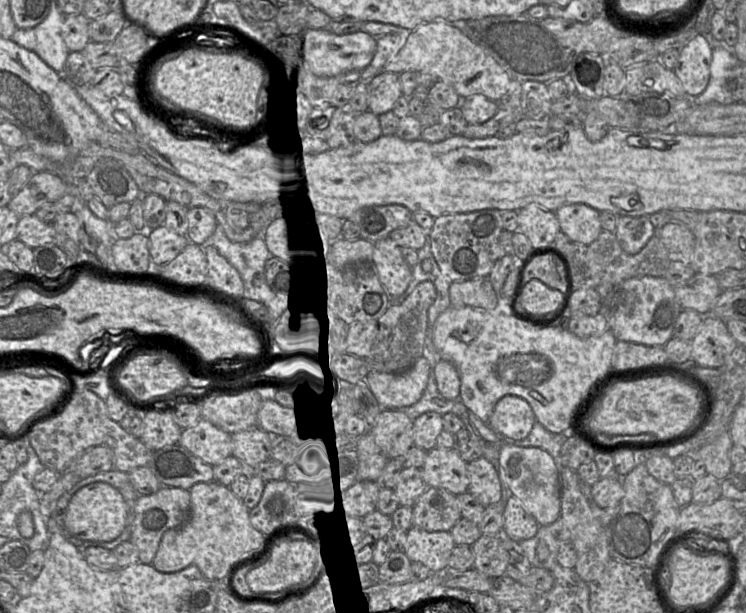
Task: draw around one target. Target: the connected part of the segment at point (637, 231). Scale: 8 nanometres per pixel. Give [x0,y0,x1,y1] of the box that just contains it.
[615,216,656,255]

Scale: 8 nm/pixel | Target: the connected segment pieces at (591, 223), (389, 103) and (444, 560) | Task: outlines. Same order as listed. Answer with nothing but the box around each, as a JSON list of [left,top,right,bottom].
[[555,203,601,244],[366,72,402,116],[402,526,456,572]]

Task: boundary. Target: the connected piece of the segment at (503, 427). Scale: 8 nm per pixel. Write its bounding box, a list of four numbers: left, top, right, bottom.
[488,395,536,441]

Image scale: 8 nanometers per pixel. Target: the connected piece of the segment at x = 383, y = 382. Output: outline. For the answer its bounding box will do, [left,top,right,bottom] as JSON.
[365,355,430,410]

